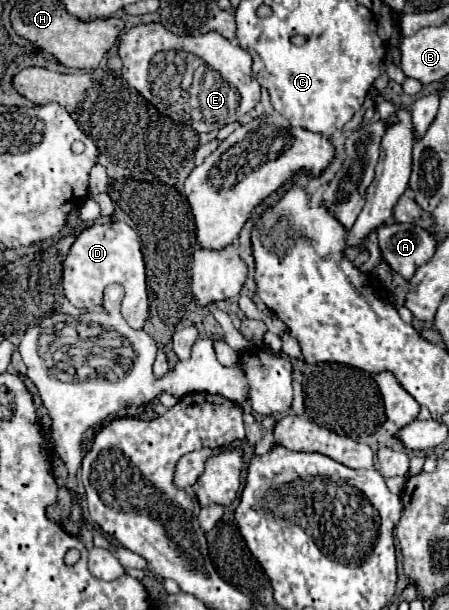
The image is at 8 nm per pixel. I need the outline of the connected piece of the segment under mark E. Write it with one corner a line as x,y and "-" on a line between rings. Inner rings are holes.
160,22
138,24
120,34
118,56
124,64
122,76
132,88
162,114
192,126
198,134
240,122
260,100
260,84
252,78
250,52
218,32
176,36
-
152,64
156,64
156,70
152,70

